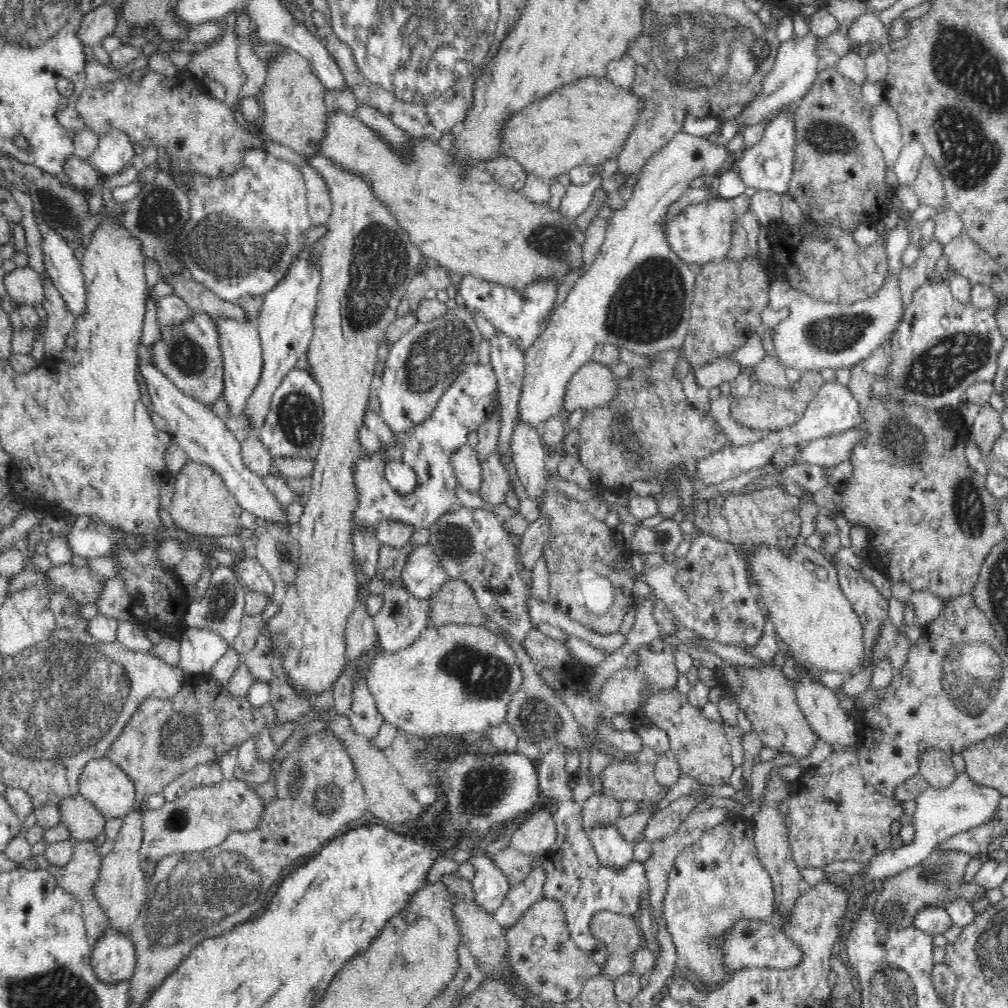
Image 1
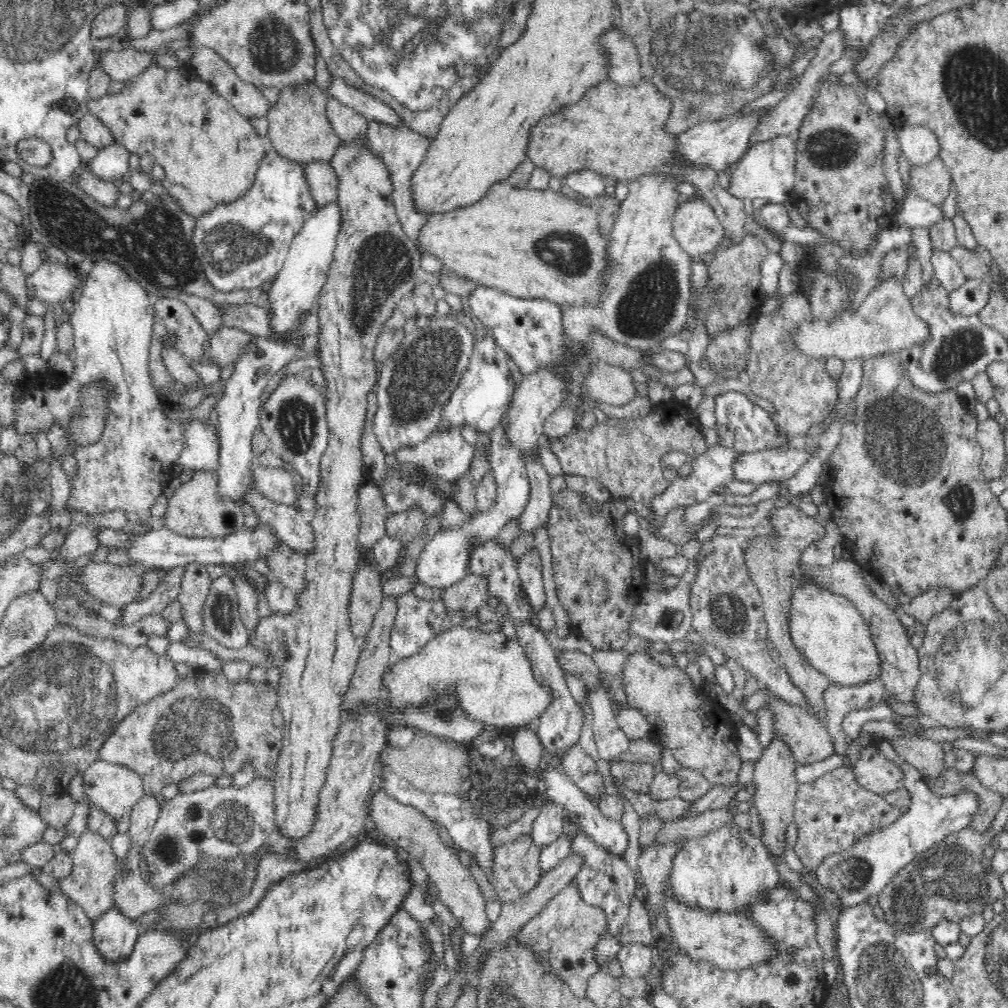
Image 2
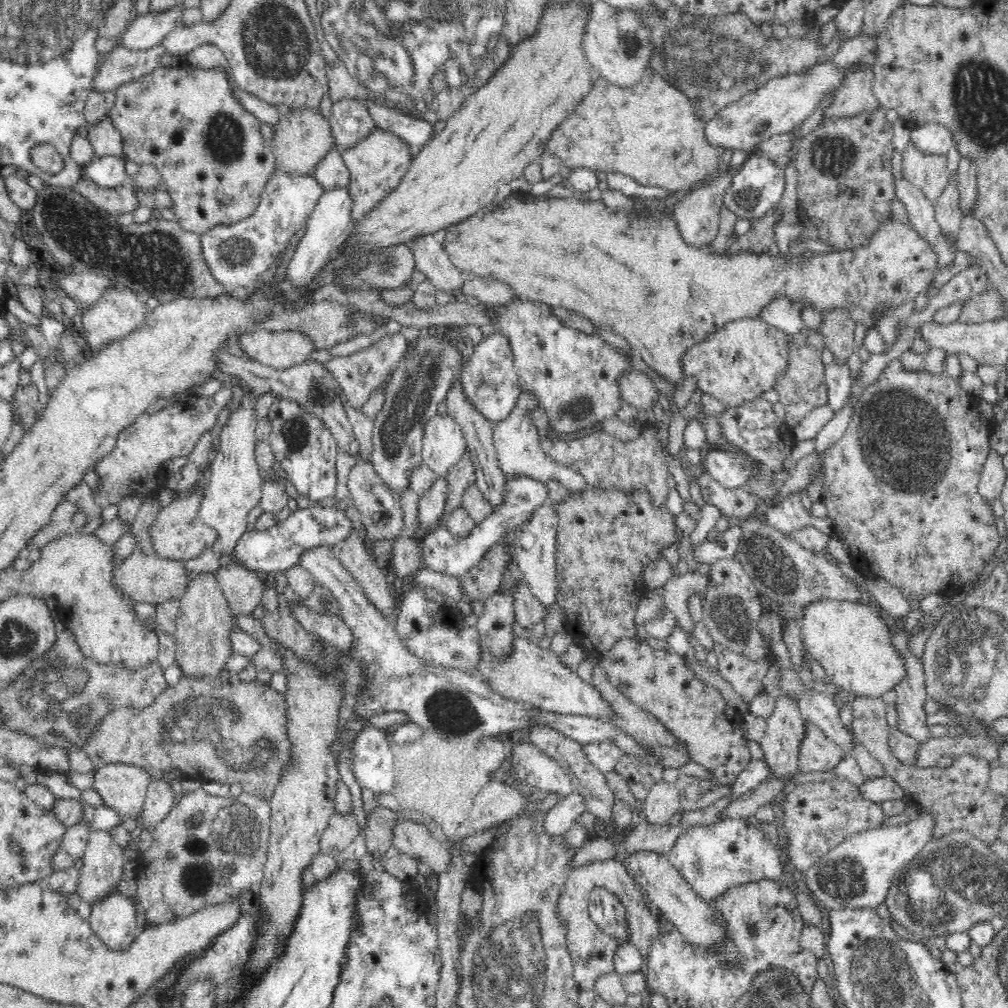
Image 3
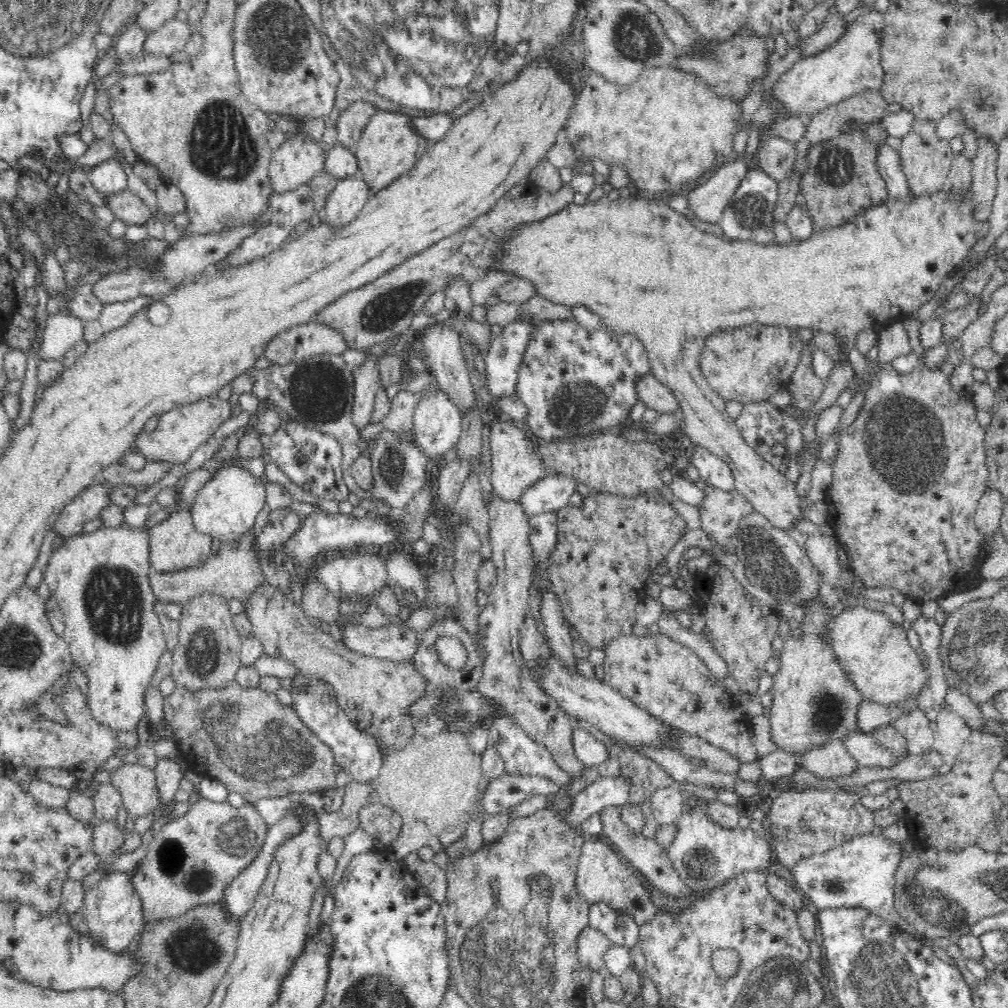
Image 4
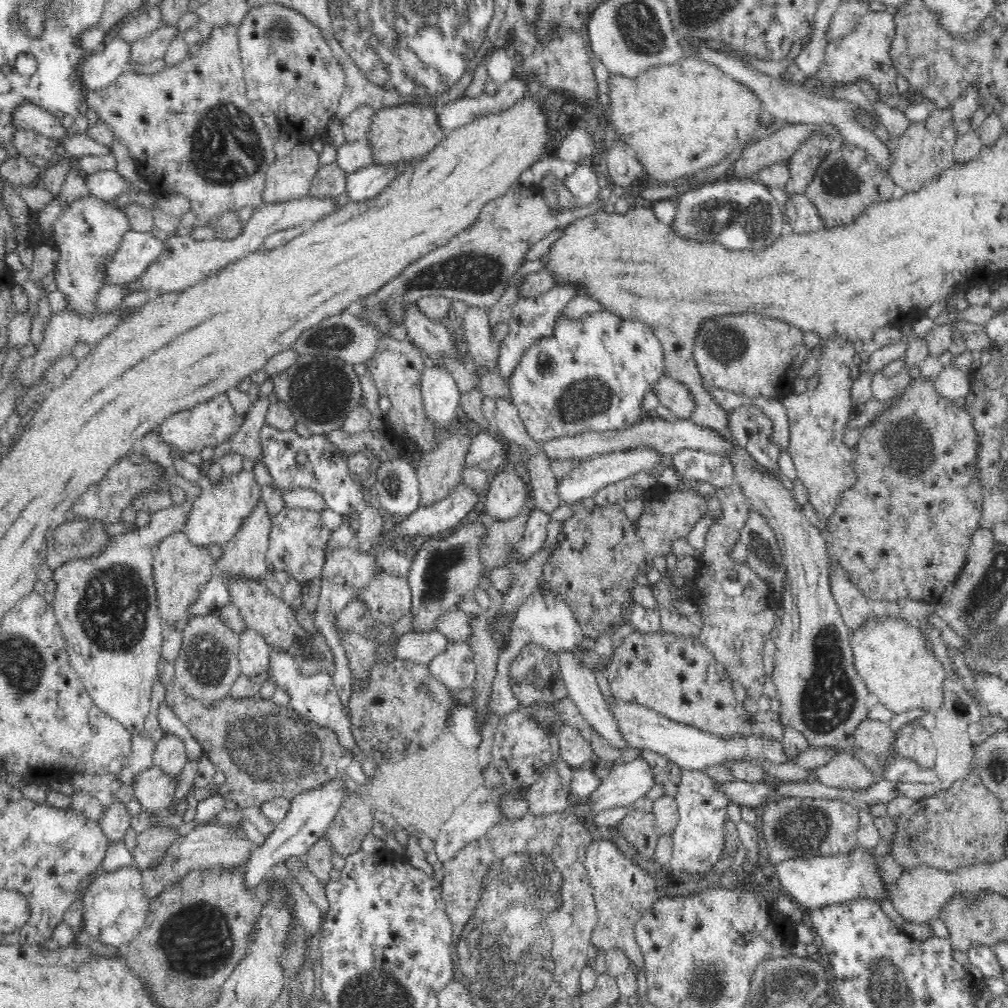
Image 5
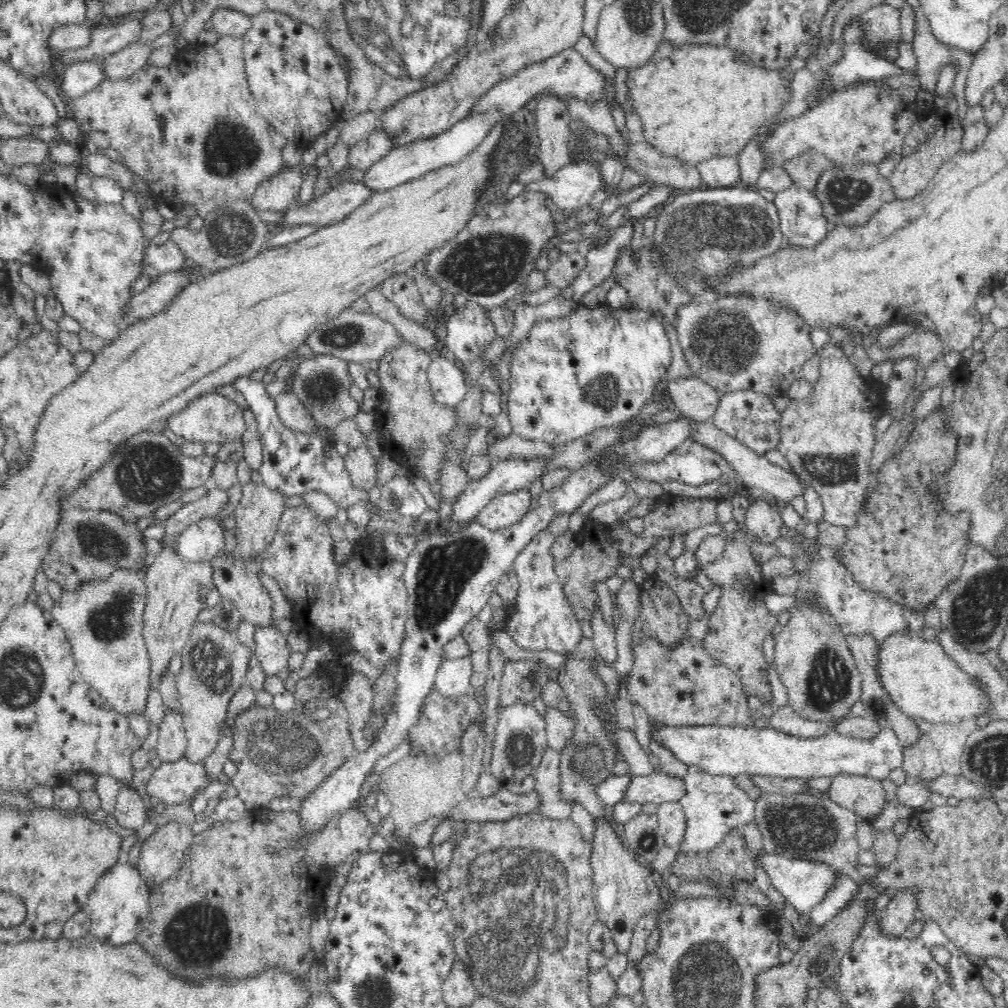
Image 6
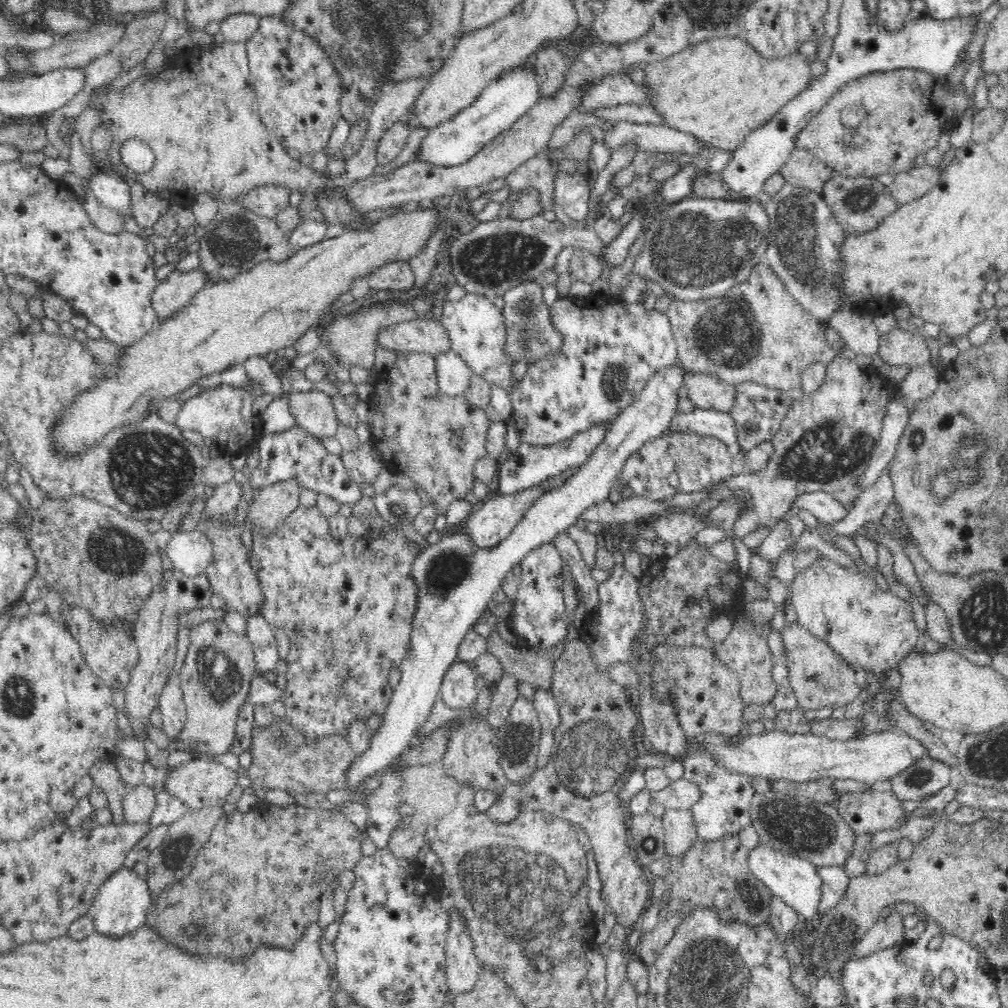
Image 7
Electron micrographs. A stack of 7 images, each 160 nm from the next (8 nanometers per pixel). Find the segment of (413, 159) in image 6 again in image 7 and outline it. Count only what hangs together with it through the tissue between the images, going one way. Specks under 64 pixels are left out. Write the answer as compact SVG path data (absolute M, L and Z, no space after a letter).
M526 62L524 65L504 71L486 86L469 107L430 129L414 154L415 160L428 161L442 167L464 164L493 138L508 130L539 101L538 88L538 75L533 63Z

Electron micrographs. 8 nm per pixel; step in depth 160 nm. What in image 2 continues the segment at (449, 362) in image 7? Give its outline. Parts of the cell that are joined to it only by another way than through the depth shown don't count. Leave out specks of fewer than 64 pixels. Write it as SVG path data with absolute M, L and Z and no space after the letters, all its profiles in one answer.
M448 427L432 432L414 448L400 450L396 457L400 463L423 466L429 474L452 482L468 470L474 458L474 448L458 429Z

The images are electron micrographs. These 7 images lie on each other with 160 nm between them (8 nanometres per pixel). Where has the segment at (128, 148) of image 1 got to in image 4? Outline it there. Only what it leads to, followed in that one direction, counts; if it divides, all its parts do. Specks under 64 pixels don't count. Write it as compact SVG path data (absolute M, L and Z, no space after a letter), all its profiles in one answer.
M110 159L86 170L94 188L102 194L116 194L127 188L126 173L114 159Z

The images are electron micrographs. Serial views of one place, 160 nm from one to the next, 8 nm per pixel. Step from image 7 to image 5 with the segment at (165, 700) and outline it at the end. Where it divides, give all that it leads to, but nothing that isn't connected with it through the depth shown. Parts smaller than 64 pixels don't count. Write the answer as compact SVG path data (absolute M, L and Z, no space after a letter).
M171 733L155 744L153 764L168 775L178 776L186 766L187 754L183 741Z

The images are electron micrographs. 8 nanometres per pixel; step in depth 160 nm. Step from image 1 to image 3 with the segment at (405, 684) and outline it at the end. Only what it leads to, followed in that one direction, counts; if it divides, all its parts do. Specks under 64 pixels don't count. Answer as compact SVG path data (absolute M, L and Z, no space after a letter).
M517 635L513 637L512 647L514 650L510 656L493 656L485 646L480 646L482 656L476 666L476 674L498 695L512 701L528 703L535 709L558 714L588 716L600 720L615 718L612 705L600 695L600 691L591 683L580 679L577 671L566 667L552 649L541 648L530 639Z

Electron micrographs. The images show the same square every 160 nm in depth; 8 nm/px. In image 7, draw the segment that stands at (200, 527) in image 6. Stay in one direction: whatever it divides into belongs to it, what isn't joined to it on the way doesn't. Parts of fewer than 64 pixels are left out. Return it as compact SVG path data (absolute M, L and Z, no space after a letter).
M200 528L173 531L165 549L173 566L185 576L203 574L213 559L212 541Z

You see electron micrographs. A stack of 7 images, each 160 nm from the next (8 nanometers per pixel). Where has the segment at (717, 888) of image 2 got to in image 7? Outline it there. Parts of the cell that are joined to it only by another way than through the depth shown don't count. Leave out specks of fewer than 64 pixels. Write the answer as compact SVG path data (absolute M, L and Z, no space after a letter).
M695 753L683 761L684 778L696 784L703 795L692 808L696 823L696 835L702 841L715 841L727 834L738 833L747 824L751 824L750 805L755 790L752 777L747 774L730 771L709 754Z

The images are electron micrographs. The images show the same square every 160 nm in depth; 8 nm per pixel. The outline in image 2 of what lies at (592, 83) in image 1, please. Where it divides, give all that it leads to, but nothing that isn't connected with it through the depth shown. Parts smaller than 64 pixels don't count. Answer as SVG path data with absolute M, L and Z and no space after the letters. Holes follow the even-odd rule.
M607 78L590 87L580 102L574 106L562 108L554 114L542 116L530 128L528 158L535 167L548 170L550 176L563 178L575 170L594 170L603 176L615 176L625 183L636 180L644 174L665 174L673 176L678 183L688 182L694 185L695 195L708 201L718 214L725 234L734 244L745 237L744 203L728 189L724 190L718 183L718 173L710 168L686 168L676 157L676 137L668 133L664 124L670 116L672 103L670 99L658 91L650 80L641 80L640 86L616 84ZM624 92L624 98L622 98ZM622 104L634 108L636 116L630 118L628 132L622 128ZM640 104L640 106L638 106ZM640 108L640 112L638 112ZM634 120L634 122L632 122Z

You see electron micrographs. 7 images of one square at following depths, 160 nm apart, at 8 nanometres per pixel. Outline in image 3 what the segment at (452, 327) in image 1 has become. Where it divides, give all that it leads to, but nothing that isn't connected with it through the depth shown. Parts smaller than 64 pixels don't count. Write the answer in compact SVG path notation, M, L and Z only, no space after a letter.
M446 327L432 329L427 336L418 336L410 344L415 344L415 350L407 348L406 353L402 356L398 366L390 374L388 382L383 386L385 392L385 401L382 409L375 417L374 430L372 435L372 452L371 463L374 470L380 475L383 482L393 492L404 490L410 486L410 470L418 468L421 462L421 452L423 446L423 428L438 412L438 404L445 402L446 395L454 388L456 382L461 382L462 376L462 355L456 348L456 343L452 339L446 339L443 335Z

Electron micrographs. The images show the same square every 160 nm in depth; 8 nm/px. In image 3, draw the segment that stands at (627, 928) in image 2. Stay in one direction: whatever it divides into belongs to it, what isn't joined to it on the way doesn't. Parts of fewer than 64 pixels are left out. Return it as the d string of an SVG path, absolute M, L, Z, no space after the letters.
M621 859L594 860L592 864L573 868L570 877L561 887L561 894L558 898L558 917L562 919L563 926L566 927L566 947L572 957L574 982L578 988L585 990L593 990L600 976L614 975L613 956L620 945L620 941L612 939L589 917L590 892L596 886L602 886L608 892L614 893L614 896L625 906L632 940L637 943L640 954L645 960L650 952L651 940L659 933L660 928L659 916L652 914L652 907L646 901L643 890L635 882L635 879L630 878Z

